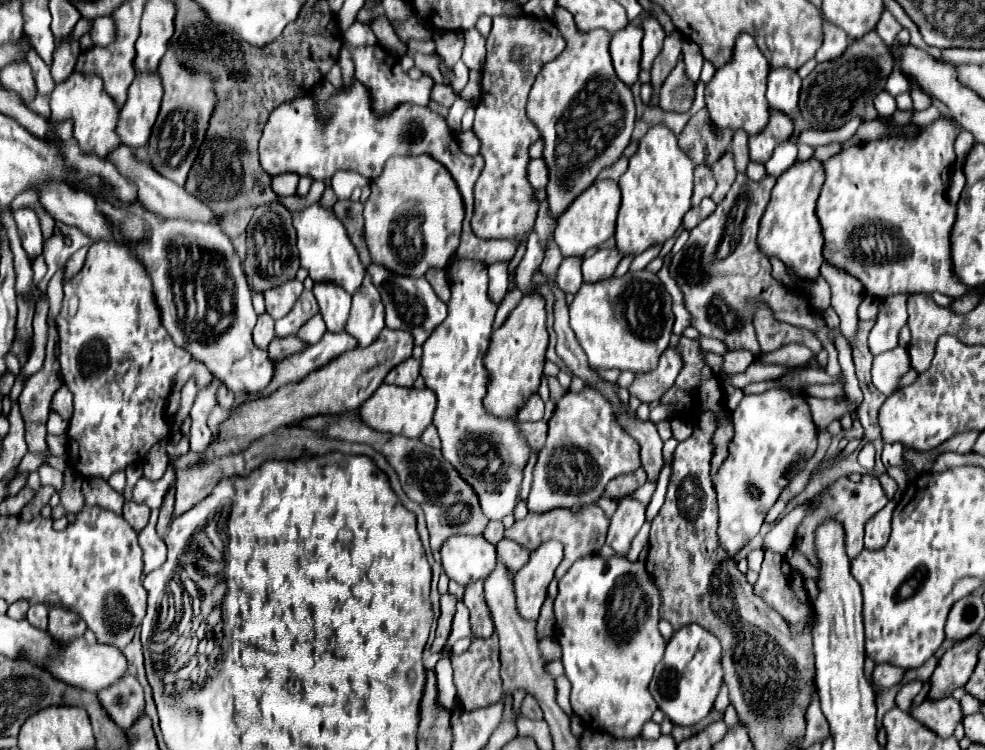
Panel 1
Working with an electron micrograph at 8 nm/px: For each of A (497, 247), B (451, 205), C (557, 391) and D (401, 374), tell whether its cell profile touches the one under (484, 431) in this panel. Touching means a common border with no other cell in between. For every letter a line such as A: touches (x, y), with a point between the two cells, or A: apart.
A: touches (470, 258)
B: touches (449, 260)
C: apart
D: touches (420, 367)

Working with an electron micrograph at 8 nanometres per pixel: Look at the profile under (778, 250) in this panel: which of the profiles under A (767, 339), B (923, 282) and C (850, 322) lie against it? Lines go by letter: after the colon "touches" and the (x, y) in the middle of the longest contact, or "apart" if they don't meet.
A: apart
B: touches (815, 211)
C: touches (819, 269)

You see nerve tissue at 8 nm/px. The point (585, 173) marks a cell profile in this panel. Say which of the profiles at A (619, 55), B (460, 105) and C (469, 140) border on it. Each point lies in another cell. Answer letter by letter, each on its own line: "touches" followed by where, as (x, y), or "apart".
A: touches (613, 66)
B: apart
C: apart

